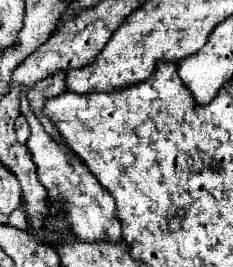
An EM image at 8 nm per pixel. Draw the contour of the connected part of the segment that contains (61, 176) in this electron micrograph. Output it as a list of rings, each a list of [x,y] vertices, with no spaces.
[[[21,93],[21,115],[27,119],[29,129],[31,129],[27,149],[29,149],[29,155],[31,155],[33,163],[37,165],[39,181],[47,189],[49,201],[65,215],[65,219],[69,221],[75,235],[79,239],[87,241],[87,243],[89,241],[99,241],[99,239],[105,239],[105,241],[121,239],[121,225],[119,225],[119,221],[115,217],[115,201],[113,201],[113,197],[105,189],[101,189],[101,185],[93,177],[93,173],[85,167],[85,163],[67,145],[61,145],[59,141],[55,141],[43,129],[39,119],[29,109],[25,93]]]

